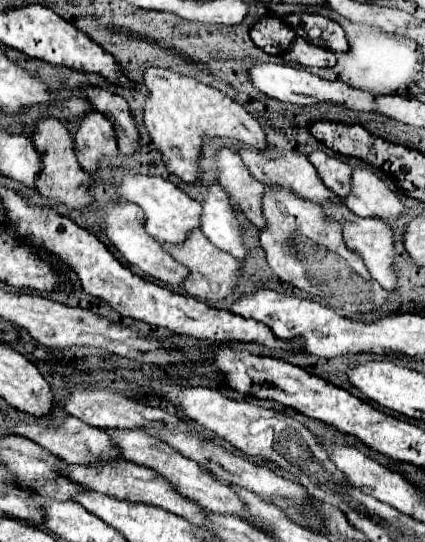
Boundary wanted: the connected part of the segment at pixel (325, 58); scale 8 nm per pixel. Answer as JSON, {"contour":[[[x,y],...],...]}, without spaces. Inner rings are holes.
{"contour":[[[297,38],[291,46],[289,52],[283,54],[283,58],[291,64],[299,64],[299,66],[317,66],[317,68],[325,68],[325,66],[335,66],[337,58],[331,50],[325,50],[321,46],[313,46],[301,38]]]}

